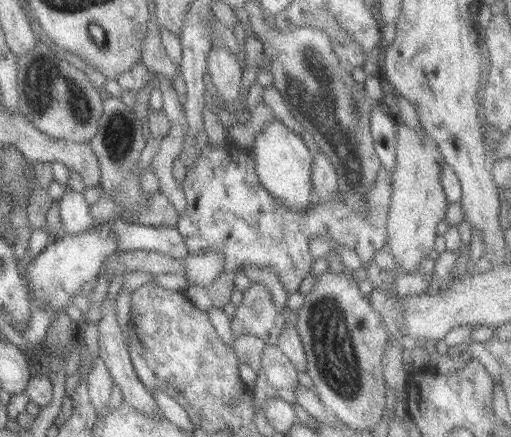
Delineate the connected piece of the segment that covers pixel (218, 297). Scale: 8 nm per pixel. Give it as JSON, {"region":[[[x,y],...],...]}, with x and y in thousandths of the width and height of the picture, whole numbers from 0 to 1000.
{"region":[[[436,325],[421,334],[405,330],[378,368],[376,387],[364,389],[358,416],[352,421],[362,455],[362,481],[348,490],[342,522],[354,538],[366,581],[417,574],[436,590],[436,602],[432,602],[432,629],[425,632],[415,650],[409,648],[397,657],[370,652],[366,664],[358,666],[360,677],[389,712],[403,714],[413,705],[436,707],[436,700],[450,691],[448,673],[460,664],[456,634],[464,629],[464,620],[476,620],[479,606],[523,613],[523,618],[538,622],[554,661],[564,673],[577,670],[589,652],[589,641],[605,629],[605,616],[613,606],[614,593],[601,558],[605,558],[605,549],[626,542],[628,535],[642,542],[654,563],[679,565],[706,595],[701,604],[722,611],[730,604],[728,588],[738,574],[751,568],[755,551],[755,490],[765,439],[763,412],[765,400],[746,380],[736,394],[736,405],[724,430],[714,437],[716,446],[708,453],[708,476],[712,478],[699,490],[693,487],[693,481],[681,478],[681,467],[663,437],[646,460],[628,465],[611,451],[593,483],[575,483],[548,469],[542,455],[511,430],[497,396],[495,366],[487,350],[479,348],[479,336],[452,325]]]}

